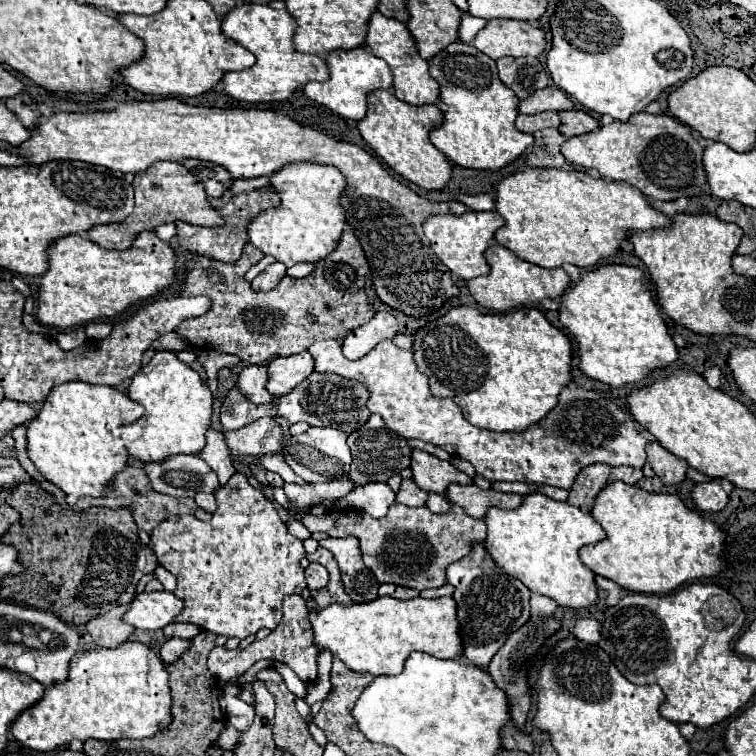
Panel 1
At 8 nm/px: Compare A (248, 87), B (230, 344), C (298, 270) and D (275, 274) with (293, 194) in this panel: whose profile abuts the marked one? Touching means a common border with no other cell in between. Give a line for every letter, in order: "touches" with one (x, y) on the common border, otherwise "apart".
A: apart
B: touches (256, 248)
C: touches (302, 261)
D: touches (283, 263)

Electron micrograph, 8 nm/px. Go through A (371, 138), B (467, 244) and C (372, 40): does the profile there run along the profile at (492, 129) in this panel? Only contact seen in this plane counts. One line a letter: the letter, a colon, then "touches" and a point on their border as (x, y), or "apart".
A: touches (430, 138)
B: apart
C: touches (434, 79)

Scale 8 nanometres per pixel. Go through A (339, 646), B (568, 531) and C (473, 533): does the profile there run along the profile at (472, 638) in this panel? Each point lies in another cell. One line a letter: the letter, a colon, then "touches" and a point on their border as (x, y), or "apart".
A: touches (458, 624)
B: touches (504, 570)
C: touches (460, 558)

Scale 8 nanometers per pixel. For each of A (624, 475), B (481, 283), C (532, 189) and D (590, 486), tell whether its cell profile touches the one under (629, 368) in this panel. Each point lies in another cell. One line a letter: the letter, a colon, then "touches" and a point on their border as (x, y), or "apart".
A: apart
B: touches (563, 291)
C: touches (599, 263)
D: apart

